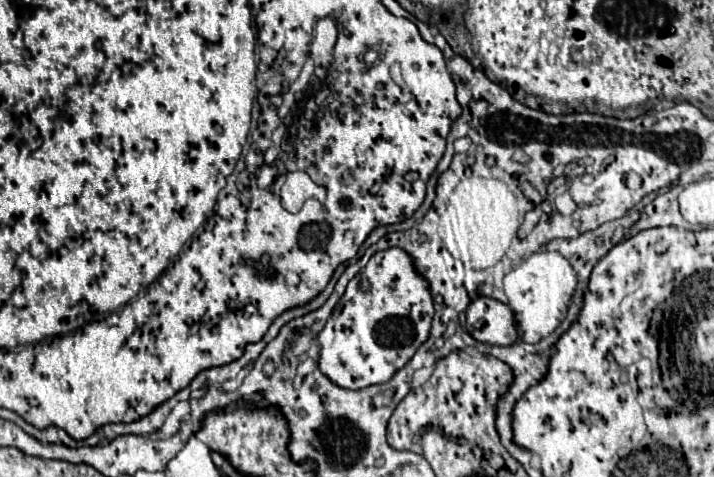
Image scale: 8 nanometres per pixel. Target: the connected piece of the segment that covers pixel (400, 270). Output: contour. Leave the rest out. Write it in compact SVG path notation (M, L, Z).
M397 246L375 252L367 262L365 270L359 272L353 280L349 280L345 294L341 296L325 328L317 336L321 346L319 368L331 382L349 390L359 390L371 384L389 382L391 376L399 368L403 368L413 358L415 350L429 338L433 314L435 310L433 310L433 296L429 292L429 284L415 270L413 258L403 248Z

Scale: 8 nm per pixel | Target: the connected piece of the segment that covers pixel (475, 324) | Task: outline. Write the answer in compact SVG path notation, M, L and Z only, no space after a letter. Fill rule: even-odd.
M479 296L471 300L465 310L465 316L465 330L477 342L509 346L515 344L515 340L519 338L511 308L495 298Z

